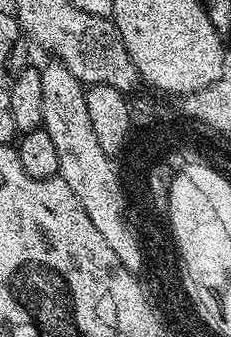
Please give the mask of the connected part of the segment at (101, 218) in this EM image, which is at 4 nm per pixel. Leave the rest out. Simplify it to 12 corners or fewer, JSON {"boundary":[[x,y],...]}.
{"boundary":[[60,61],[41,69],[42,128],[59,176],[129,271],[135,237],[119,217],[125,189]]}

